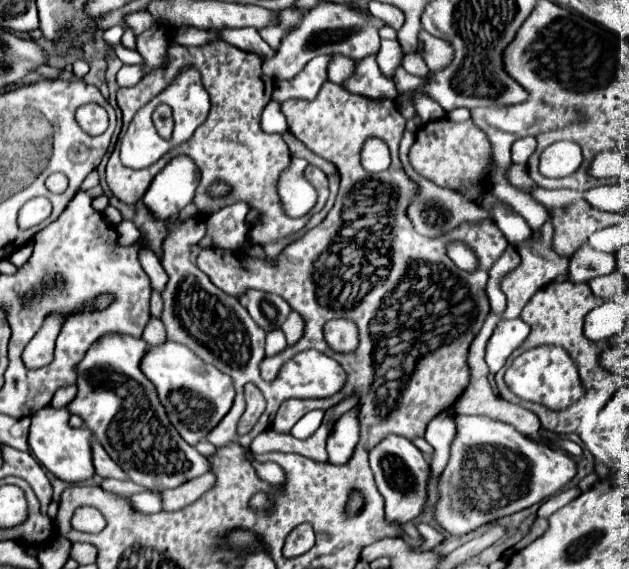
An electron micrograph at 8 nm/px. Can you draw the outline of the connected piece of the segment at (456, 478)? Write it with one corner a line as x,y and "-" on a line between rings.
456,416
458,434
440,478
436,522
450,534
466,534
482,524
520,512
550,498
576,474
572,458
530,440
510,424
488,416

